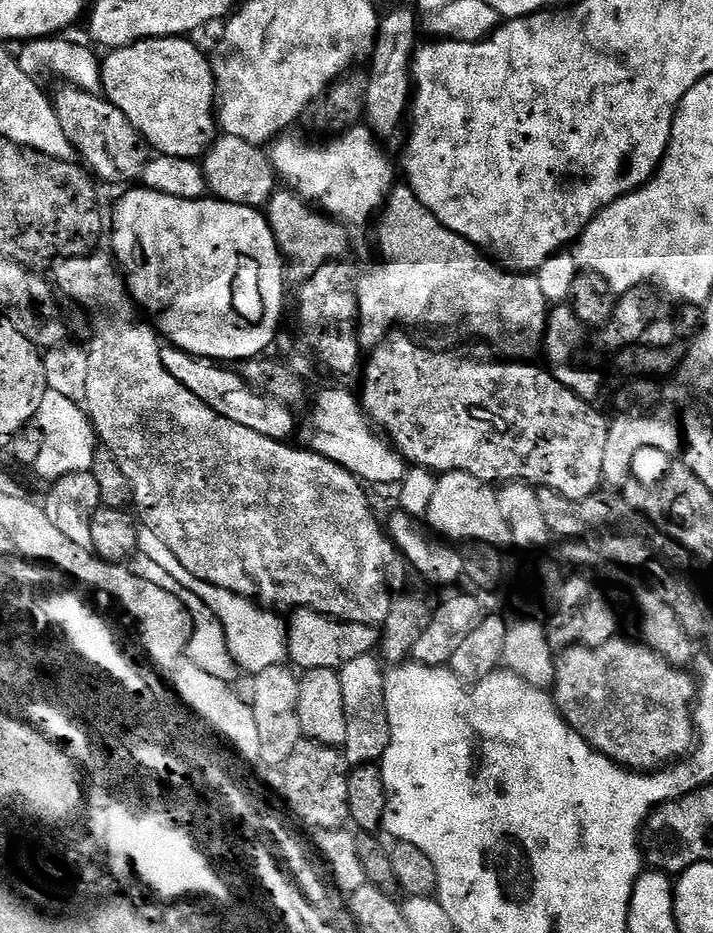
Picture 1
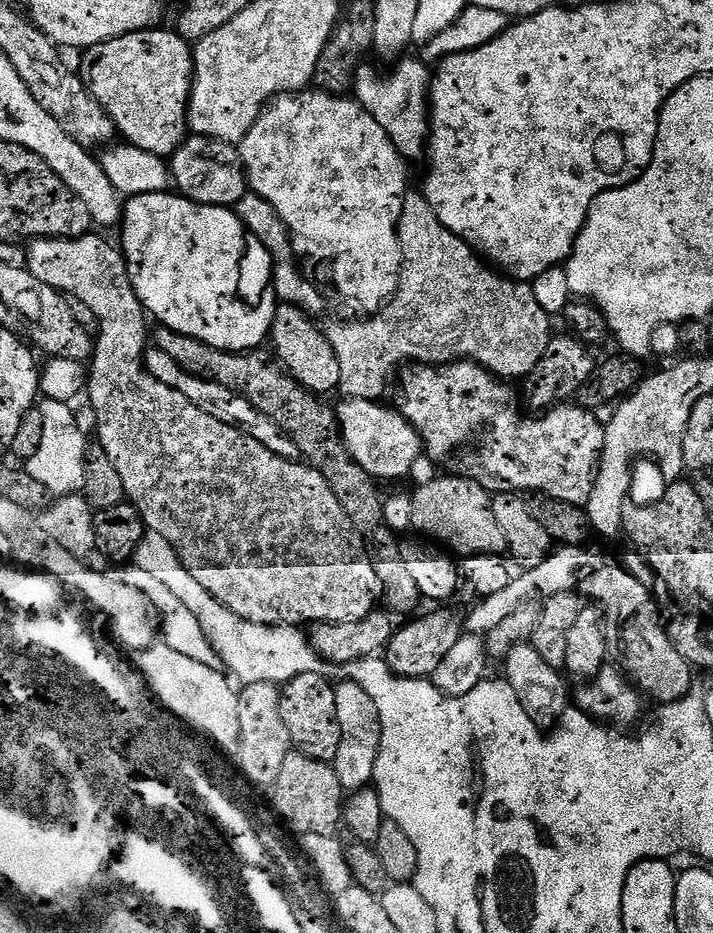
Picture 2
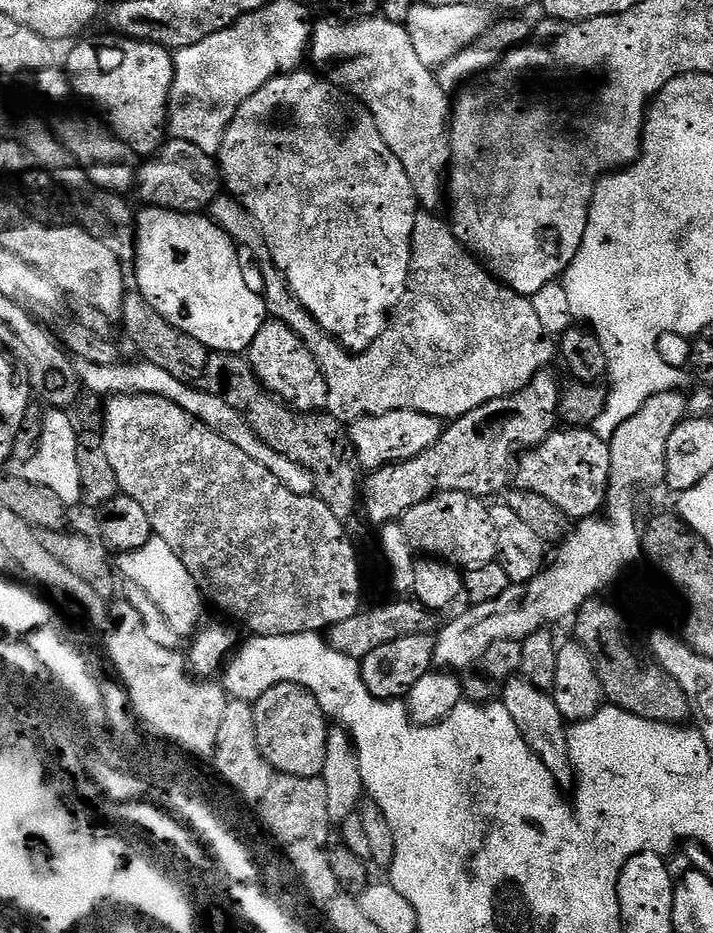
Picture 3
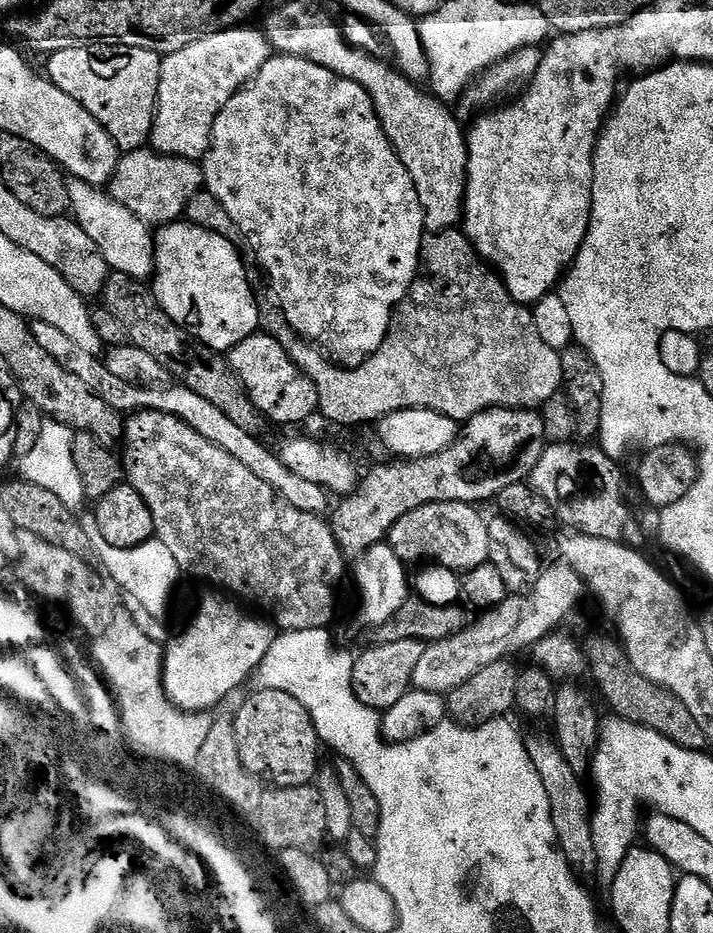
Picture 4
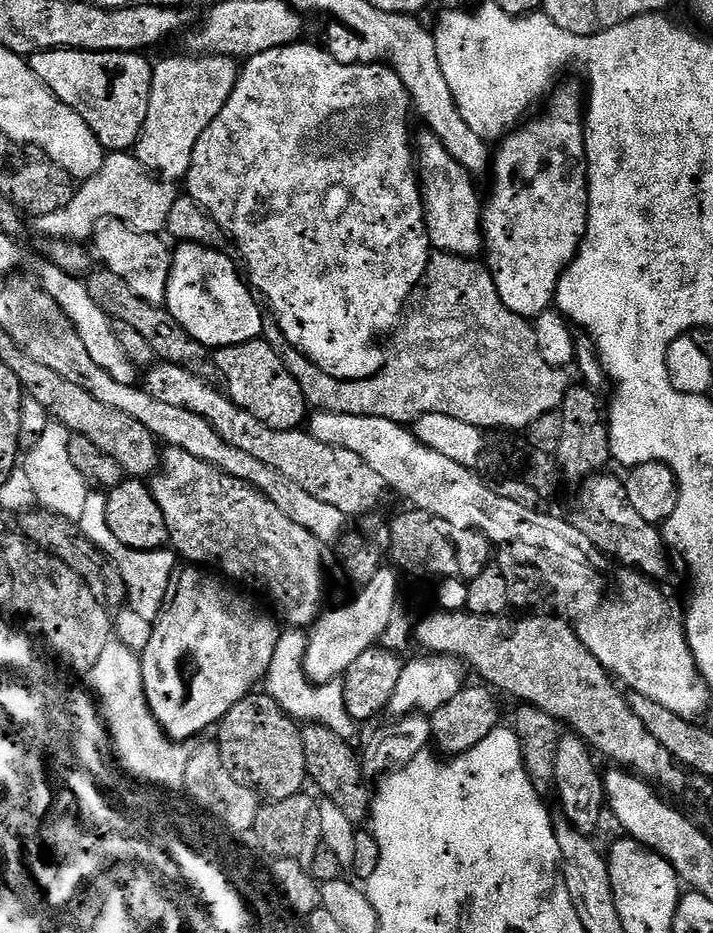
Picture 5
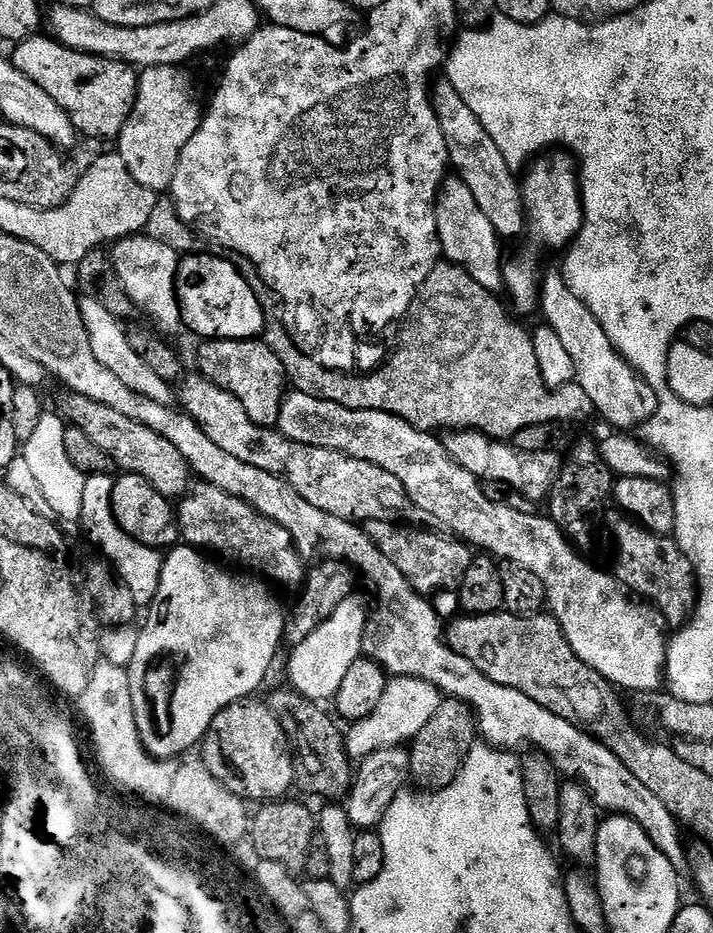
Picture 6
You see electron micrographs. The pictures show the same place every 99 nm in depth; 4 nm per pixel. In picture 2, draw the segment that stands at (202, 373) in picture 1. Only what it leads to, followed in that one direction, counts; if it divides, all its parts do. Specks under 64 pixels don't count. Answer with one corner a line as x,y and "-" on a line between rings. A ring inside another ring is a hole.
154,346
145,351
144,369
158,382
170,386
170,390
178,390
178,394
182,394
190,402
194,402
194,406
198,406
198,410
204,410
210,418
218,418
218,422
226,422
226,426
234,426
238,431
245,432
250,438
254,438
259,444
266,446
266,450
270,450
286,460
296,462
301,459
298,446
294,446
292,439
274,421
266,418
266,414
254,410
254,406
250,406
250,402
246,402
246,398
226,390
226,386
218,386
217,383
206,382
202,378
194,378
190,374
186,374
186,370
182,370
182,366
178,366
178,362
174,362
174,358
167,357
166,354
162,354
162,350
158,350

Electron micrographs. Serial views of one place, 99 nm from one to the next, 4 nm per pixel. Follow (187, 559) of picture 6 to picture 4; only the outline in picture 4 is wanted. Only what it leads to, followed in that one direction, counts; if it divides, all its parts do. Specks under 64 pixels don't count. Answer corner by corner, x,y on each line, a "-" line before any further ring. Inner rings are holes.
216,595
220,596
204,596
197,602
188,625
169,642
168,648
166,644
163,649
164,692
184,712
208,712
215,704
222,703
235,688
242,687
247,680
249,683
250,677
262,662
262,658
266,658
278,635
277,629
267,619
264,621
256,616
247,616
239,608
239,603
233,602
227,595

